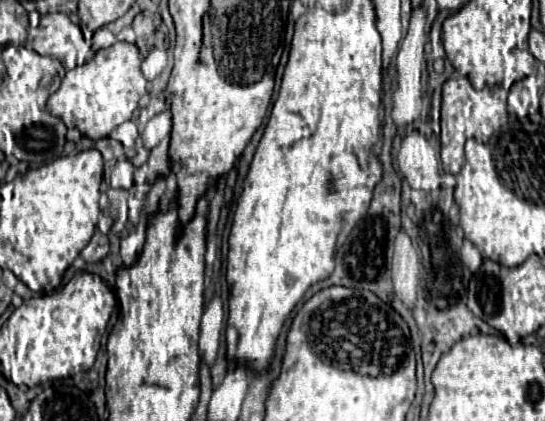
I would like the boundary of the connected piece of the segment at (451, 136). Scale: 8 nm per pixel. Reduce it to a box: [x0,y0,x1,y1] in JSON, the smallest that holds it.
[441,77,508,175]

